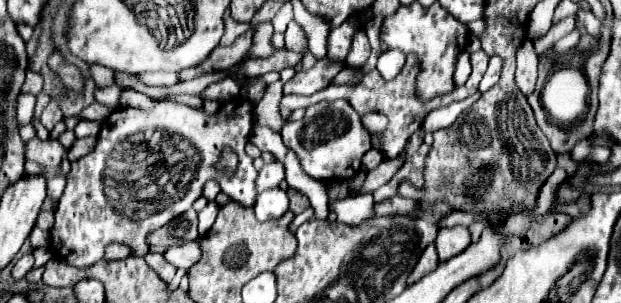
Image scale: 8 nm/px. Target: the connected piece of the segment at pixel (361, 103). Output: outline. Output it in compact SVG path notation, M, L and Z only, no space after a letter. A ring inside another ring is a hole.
M476 51L476 53L472 53L470 59L472 59L472 75L468 77L468 81L466 81L464 85L456 87L456 91L452 91L452 93L448 93L448 95L440 95L440 97L436 97L436 99L432 99L432 101L428 101L428 103L420 103L420 101L416 99L416 93L414 93L416 59L410 55L408 61L406 61L406 65L404 65L404 69L400 71L400 75L398 75L396 79L392 79L392 81L384 81L384 79L380 77L378 71L370 71L370 73L362 79L362 83L358 83L356 87L350 87L350 85L330 85L330 87L326 87L324 91L320 91L320 93L316 93L316 95L310 95L310 97L286 95L286 97L282 97L282 101L280 101L280 111L282 111L282 109L294 111L294 109L298 109L298 107L310 107L310 105L314 105L314 103L318 103L318 101L336 101L336 99L342 99L342 97L346 97L346 99L352 103L352 107L354 107L360 115L364 115L366 111L380 111L380 113L384 113L384 115L388 117L388 127L386 127L386 131L384 131L380 137L376 137L376 139L372 137L372 147L378 147L380 151L384 151L384 153L388 155L388 159L396 159L396 157L402 153L402 149L406 147L410 135L412 135L416 129L422 127L422 123L424 123L424 119L426 119L426 115L428 115L430 111L440 109L440 107L446 107L446 105L450 105L450 103L454 103L454 101L462 101L462 99L466 99L466 97L470 97L470 95L474 95L474 93L478 91L478 85L480 85L482 77L484 77L484 73L486 73L486 67L488 67L488 55L486 55L484 51Z

